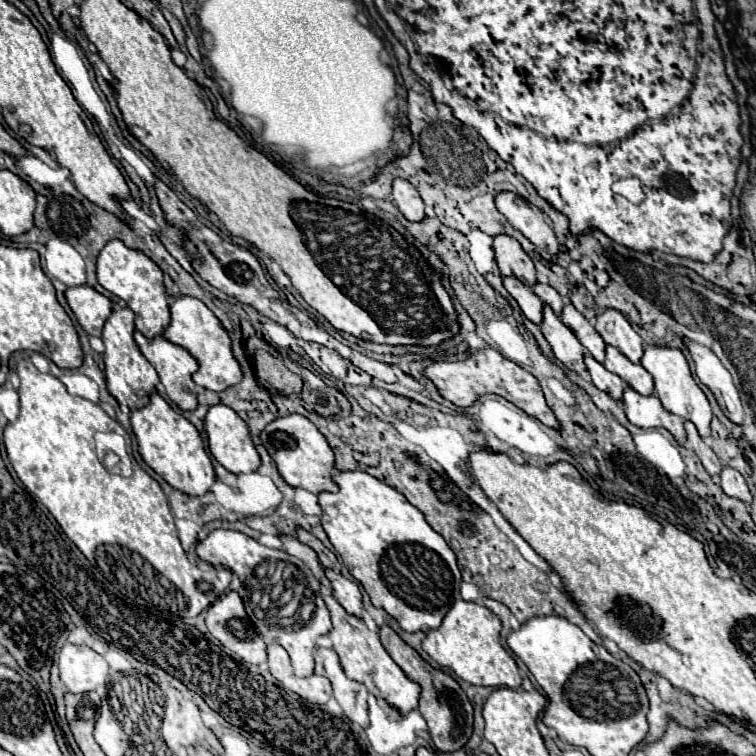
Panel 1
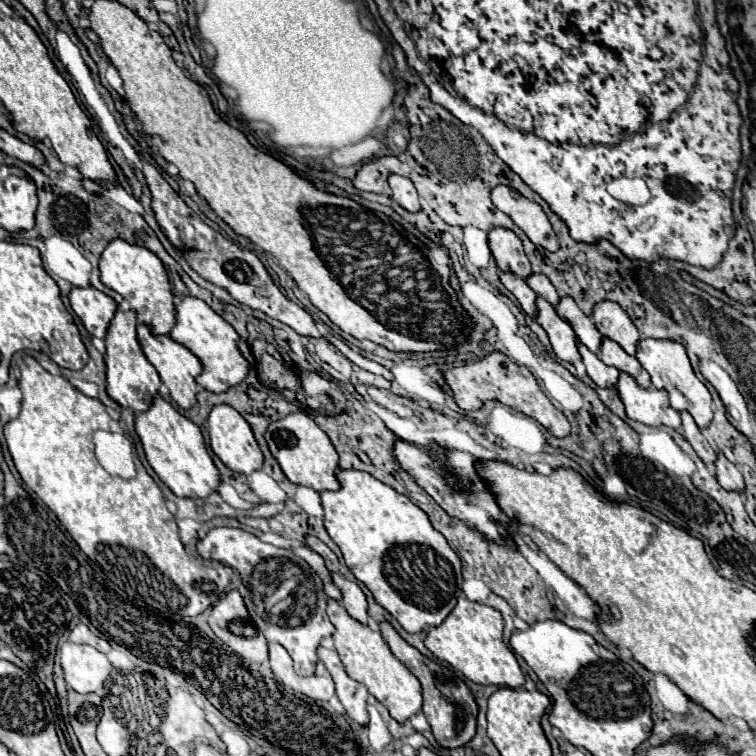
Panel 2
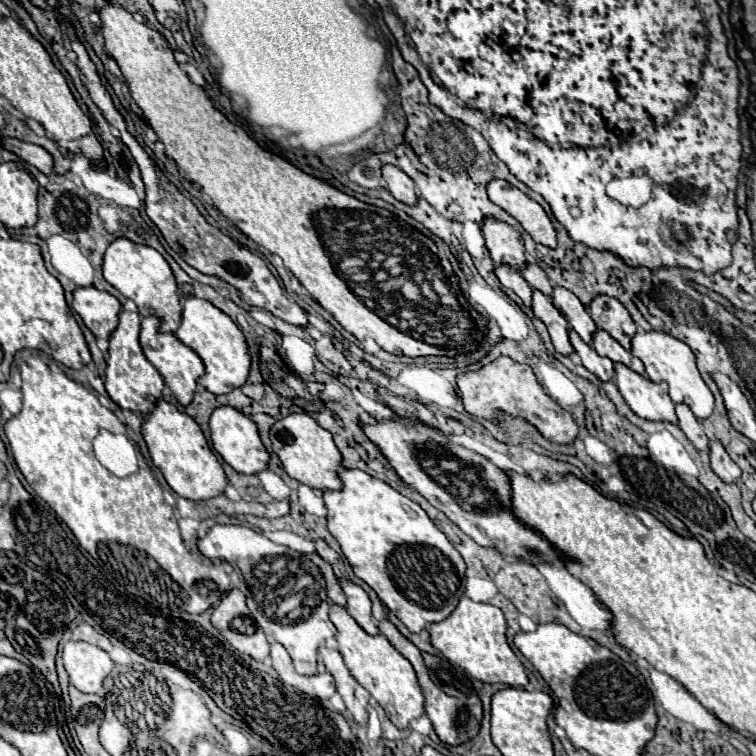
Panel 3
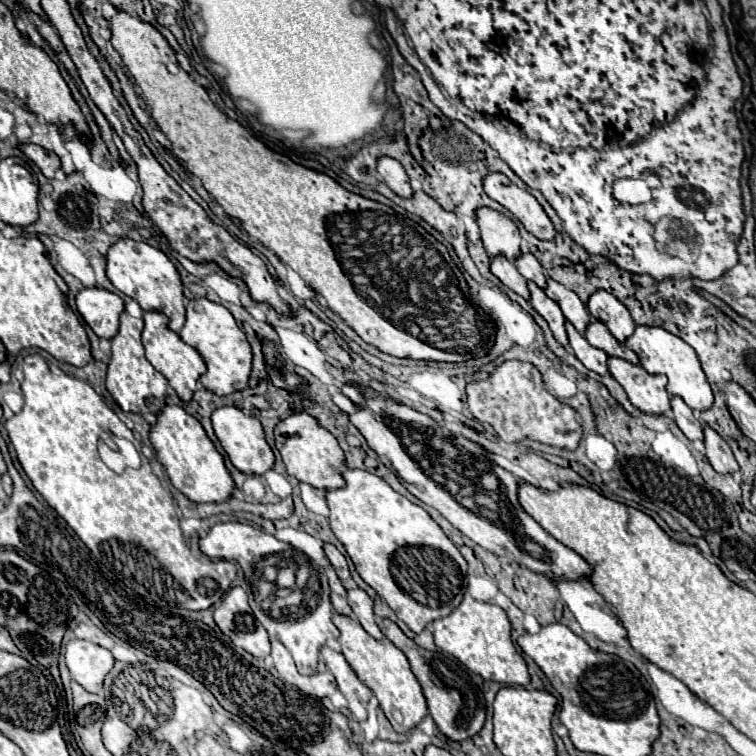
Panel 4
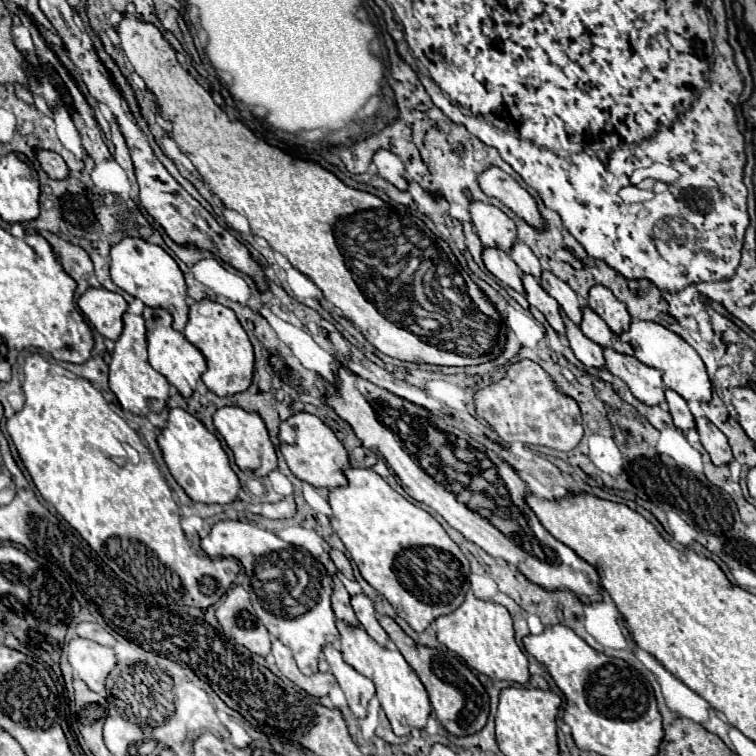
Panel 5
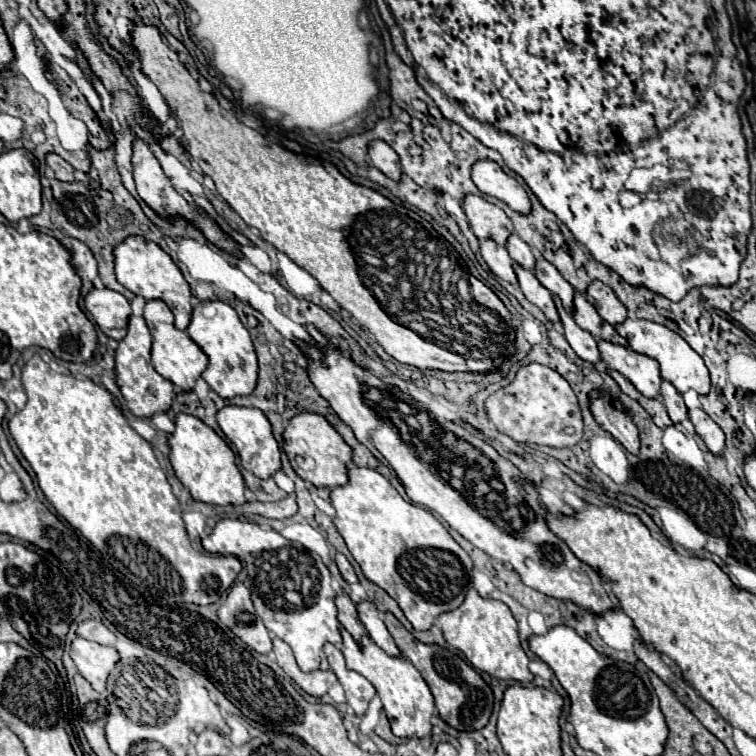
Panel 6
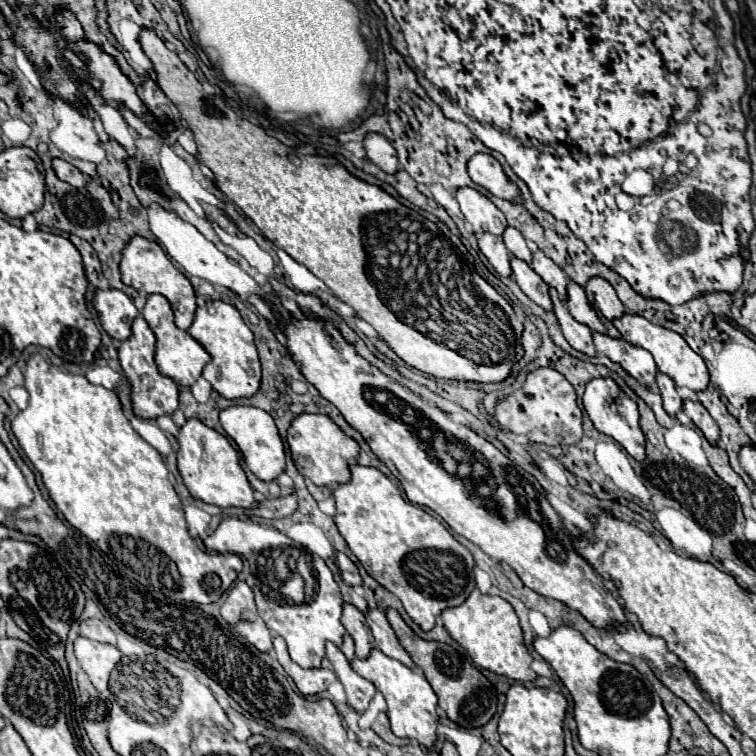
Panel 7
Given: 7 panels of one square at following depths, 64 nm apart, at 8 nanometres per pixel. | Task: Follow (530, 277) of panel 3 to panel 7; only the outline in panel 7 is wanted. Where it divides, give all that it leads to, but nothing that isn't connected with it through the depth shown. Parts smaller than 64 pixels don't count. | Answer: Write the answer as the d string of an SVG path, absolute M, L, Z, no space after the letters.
M508 226L508 228L506 228L506 232L502 234L502 240L504 240L506 248L508 248L516 258L522 258L522 260L526 260L526 262L532 260L532 252L528 250L524 236L522 236L514 226Z

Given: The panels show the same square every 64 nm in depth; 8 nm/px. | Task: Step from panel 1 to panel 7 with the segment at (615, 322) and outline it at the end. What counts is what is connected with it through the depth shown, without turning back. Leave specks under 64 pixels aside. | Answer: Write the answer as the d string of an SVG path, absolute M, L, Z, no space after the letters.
M594 276L586 282L584 290L586 290L588 300L594 304L594 308L600 310L608 320L620 318L626 312L624 304L618 300L618 294L614 292L614 288L608 280L602 280L600 276Z

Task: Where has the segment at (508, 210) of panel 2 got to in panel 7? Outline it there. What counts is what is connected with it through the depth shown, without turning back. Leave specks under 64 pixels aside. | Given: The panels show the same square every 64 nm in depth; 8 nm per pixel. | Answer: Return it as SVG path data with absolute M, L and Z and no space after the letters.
M474 154L468 160L468 174L474 180L474 184L486 188L494 196L506 198L506 200L516 200L518 198L518 186L504 174L500 162L490 156L490 154Z

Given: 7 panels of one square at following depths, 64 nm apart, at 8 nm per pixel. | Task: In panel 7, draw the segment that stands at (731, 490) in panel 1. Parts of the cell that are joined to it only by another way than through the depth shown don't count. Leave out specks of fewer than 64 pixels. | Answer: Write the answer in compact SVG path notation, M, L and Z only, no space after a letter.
M684 400L682 404L682 410L688 418L692 418L692 422L704 432L704 436L716 444L718 438L720 438L720 430L718 430L718 424L714 422L714 418L708 414L708 410L702 406L702 402L692 402L692 400Z

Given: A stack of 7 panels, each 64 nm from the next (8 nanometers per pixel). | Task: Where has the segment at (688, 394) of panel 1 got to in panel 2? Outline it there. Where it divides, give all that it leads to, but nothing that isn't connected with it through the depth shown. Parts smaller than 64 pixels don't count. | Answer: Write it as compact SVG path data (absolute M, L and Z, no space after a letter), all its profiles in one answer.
M640 338L638 348L636 348L636 358L644 366L644 370L650 374L654 388L664 388L668 390L670 396L670 406L674 410L688 410L696 424L700 428L706 428L712 420L712 396L708 388L704 386L702 380L692 370L690 358L686 354L686 348L680 342L674 340L654 340L654 338Z

